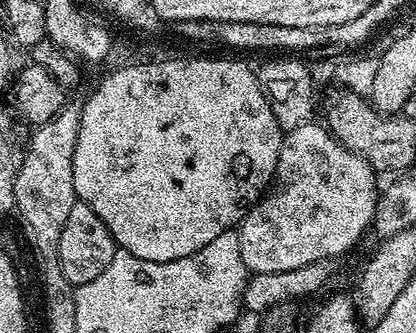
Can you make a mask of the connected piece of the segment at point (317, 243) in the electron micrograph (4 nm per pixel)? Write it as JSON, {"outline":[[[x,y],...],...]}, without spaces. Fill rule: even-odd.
{"outline":[[[309,121],[287,132],[284,137],[283,147],[279,151],[276,176],[273,179],[270,192],[265,194],[245,215],[243,221],[238,224],[240,236],[240,248],[242,249],[242,261],[248,266],[249,272],[261,275],[262,273],[278,273],[298,269],[302,265],[310,265],[323,259],[340,259],[359,241],[364,235],[364,230],[371,228],[374,223],[375,209],[380,194],[379,186],[376,187],[377,174],[371,164],[360,155],[348,150],[339,140],[330,134],[330,130],[321,122]]]}

